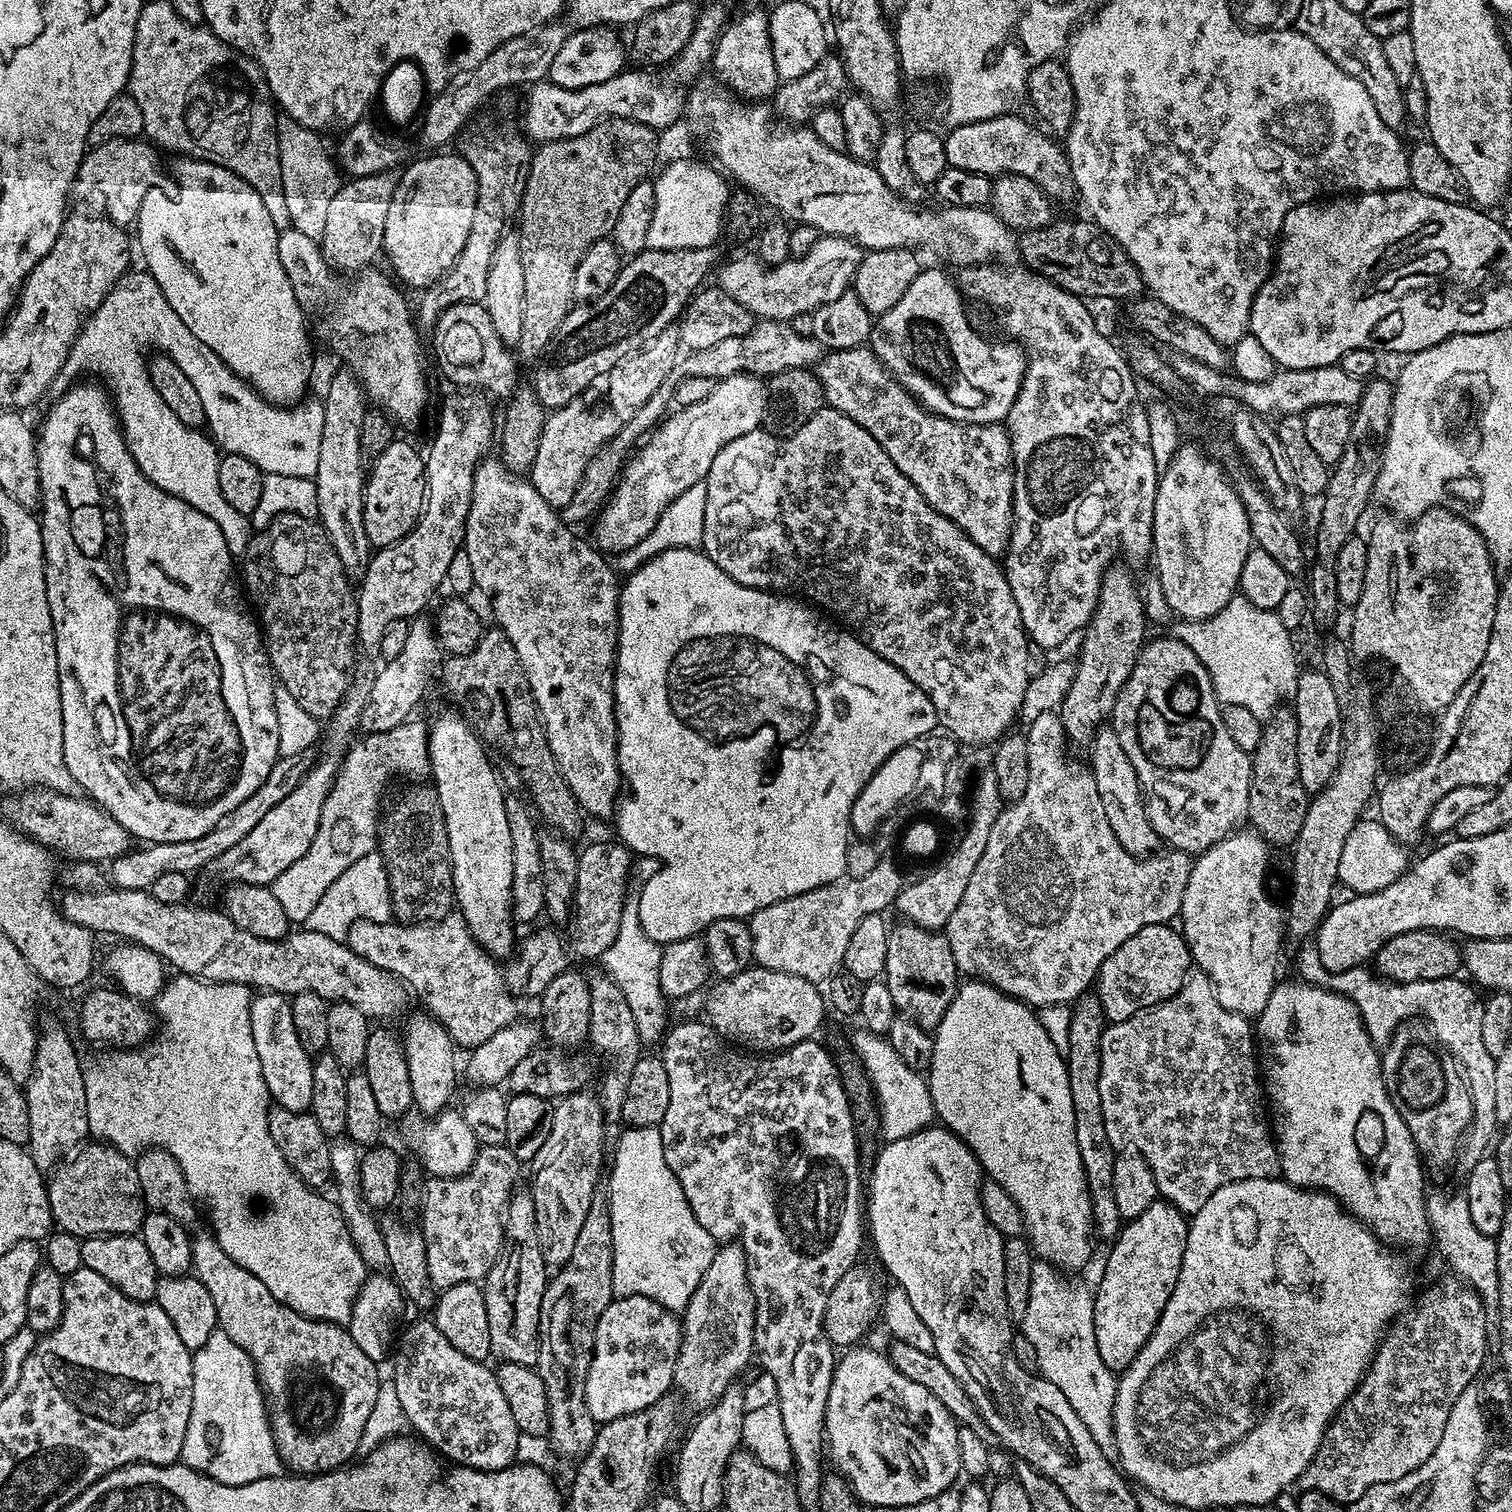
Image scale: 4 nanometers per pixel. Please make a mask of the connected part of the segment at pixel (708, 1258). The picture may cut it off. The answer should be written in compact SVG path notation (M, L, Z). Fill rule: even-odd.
M625 1127L619 1140L615 1141L614 1148L616 1153L613 1156L611 1153L610 1171L606 1176L614 1242L613 1297L645 1296L670 1309L674 1314L683 1313L694 1290L698 1290L698 1282L702 1282L702 1274L706 1274L706 1269L714 1258L718 1241L706 1230L706 1226L702 1226L702 1222L698 1222L698 1218L694 1218L686 1194L682 1194L678 1178L674 1178L674 1170L666 1166L666 1154L662 1154L662 1134L659 1127Z

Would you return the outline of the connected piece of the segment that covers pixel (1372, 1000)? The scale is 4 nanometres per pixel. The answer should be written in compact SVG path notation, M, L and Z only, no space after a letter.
M1308 946L1308 948L1301 950L1300 957L1296 960L1296 968L1300 971L1299 979L1303 983L1315 984L1318 988L1328 988L1329 991L1341 993L1352 1000L1354 1006L1360 1011L1360 1020L1364 1023L1364 1029L1368 1031L1368 1037L1377 1046L1387 1045L1401 1024L1411 1021L1413 1018L1423 1018L1426 1021L1435 1043L1445 1053L1455 1057L1462 1069L1464 1079L1468 1082L1468 1092L1472 1095L1472 1127L1469 1128L1468 1135L1462 1145L1462 1160L1465 1160L1465 1165L1468 1166L1477 1164L1487 1153L1484 1151L1487 1148L1489 1151L1490 1145L1498 1135L1498 1125L1494 1114L1494 1066L1496 1065L1496 1057L1492 1056L1490 1050L1486 1050L1485 1044L1482 1043L1482 1014L1484 1009L1481 997L1476 997L1477 989L1467 979L1464 979L1465 981L1460 980L1461 978L1456 976L1394 984L1391 980L1381 978L1375 971L1369 970L1367 972L1367 967L1364 966L1351 968L1345 972L1331 972L1326 970L1326 966L1322 966L1315 946Z

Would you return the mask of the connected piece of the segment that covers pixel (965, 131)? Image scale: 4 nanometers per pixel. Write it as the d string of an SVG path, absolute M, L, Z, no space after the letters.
M1005 114L982 122L955 125L951 129L952 133L944 136L946 162L949 168L970 170L970 174L982 174L993 178L997 176L1030 178L1053 201L1072 199L1075 201L1078 193L1067 151L1061 145L1059 148L1055 144L1057 141L1047 131L1016 115Z

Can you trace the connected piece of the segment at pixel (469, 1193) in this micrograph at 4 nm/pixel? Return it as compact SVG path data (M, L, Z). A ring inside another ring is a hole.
M485 1144L477 1147L476 1157L470 1170L460 1177L442 1178L434 1176L425 1179L424 1193L420 1196L420 1221L418 1227L426 1242L426 1270L430 1270L432 1287L443 1290L458 1286L462 1282L483 1281L494 1266L504 1241L504 1215L512 1193L518 1187L522 1161L510 1154L502 1144Z

